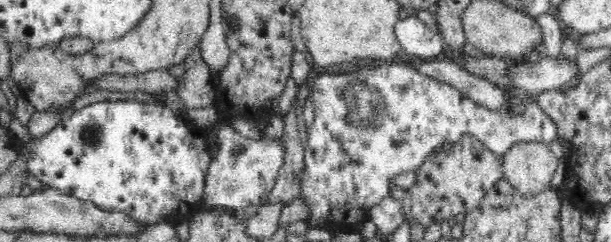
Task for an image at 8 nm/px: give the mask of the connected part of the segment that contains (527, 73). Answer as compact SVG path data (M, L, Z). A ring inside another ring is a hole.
M561 54L557 59L545 57L537 64L522 64L511 67L508 74L510 88L521 88L528 94L539 94L544 89L560 89L565 83L579 75L577 62L571 65Z

